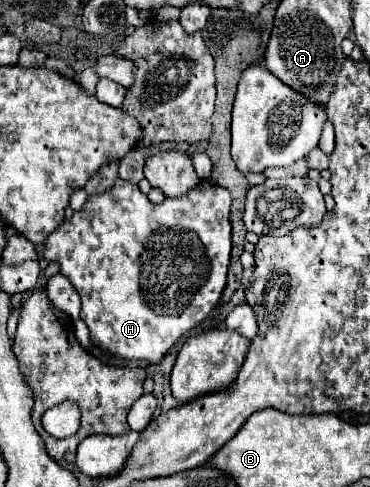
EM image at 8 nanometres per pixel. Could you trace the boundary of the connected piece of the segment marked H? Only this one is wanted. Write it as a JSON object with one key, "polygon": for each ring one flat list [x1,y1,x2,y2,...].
{"polygon":[[116,178,114,186,98,196,92,196,86,200,86,204,82,206,82,210,76,210,74,216,70,220,64,220,64,224,60,224,60,228,54,230,54,234,50,234,50,238,46,238,44,242,44,260,46,262,56,262,60,266,60,274,66,276,72,286,78,290,80,298,82,298,82,314,80,318,86,322,88,330,90,330,90,338,92,342,114,354,120,358,128,358,128,360,146,360,150,364,158,364,164,354,190,330,194,328,198,322,202,322,220,302,222,290,226,286,226,274,228,274,228,262,230,262,230,250,232,250,232,242,230,242,230,192,222,186,212,184,210,180,204,180,200,184,196,184,190,192,186,192,186,196,178,196,178,198,166,198,162,204,154,204,148,200,146,194,140,192,138,184,132,184,128,180]]}

